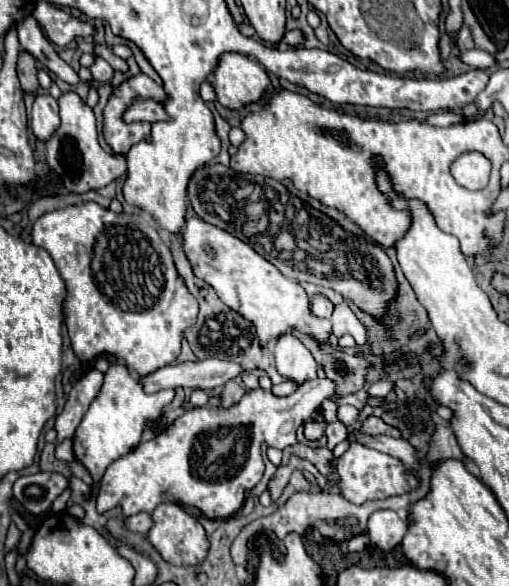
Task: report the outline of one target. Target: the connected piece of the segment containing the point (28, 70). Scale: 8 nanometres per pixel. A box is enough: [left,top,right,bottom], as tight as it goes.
[18,51,40,95]

